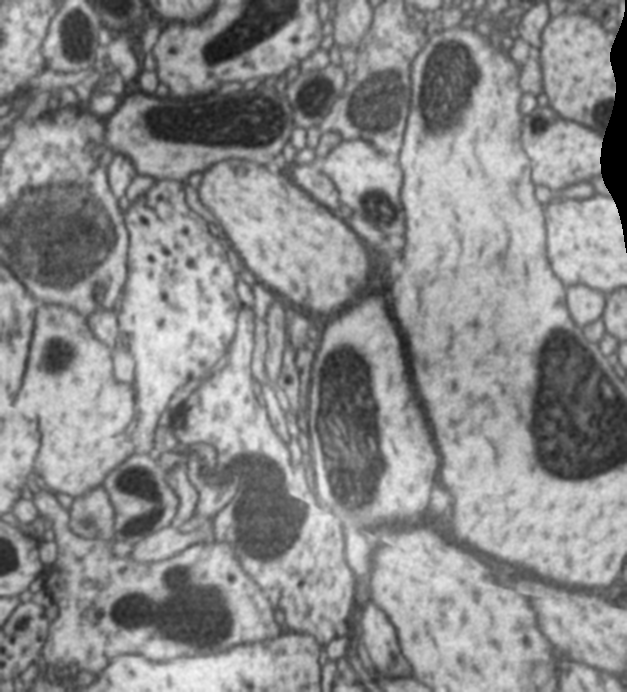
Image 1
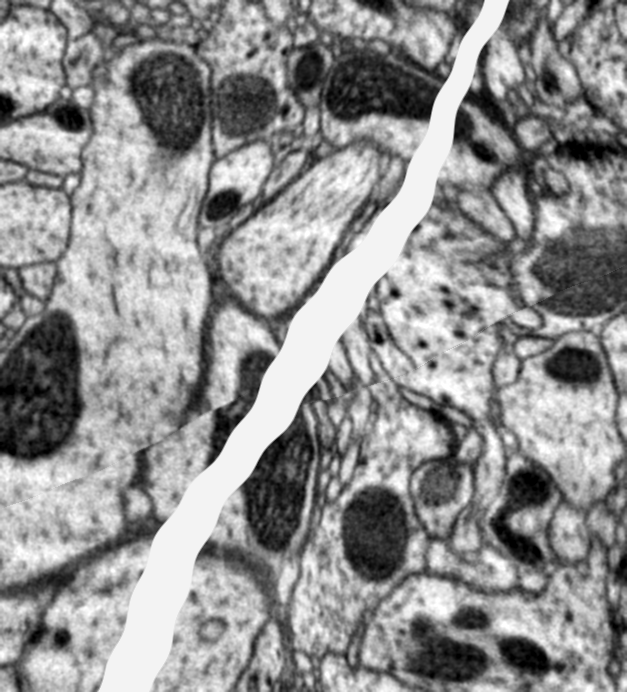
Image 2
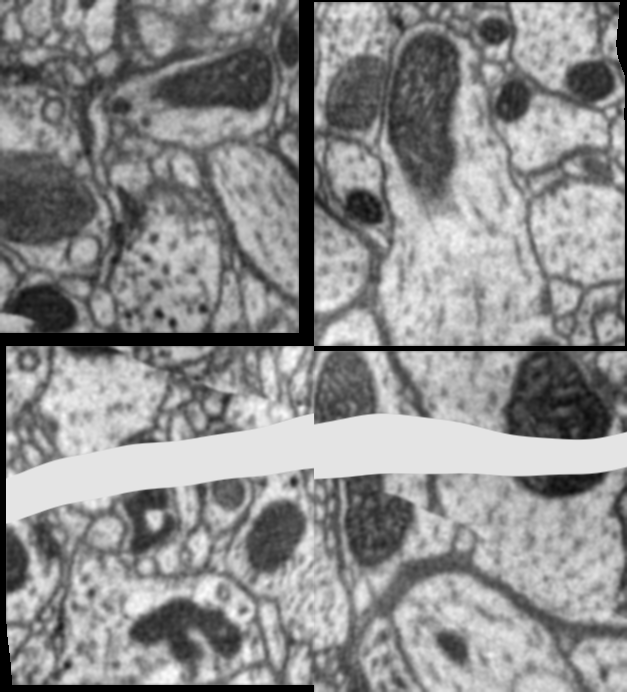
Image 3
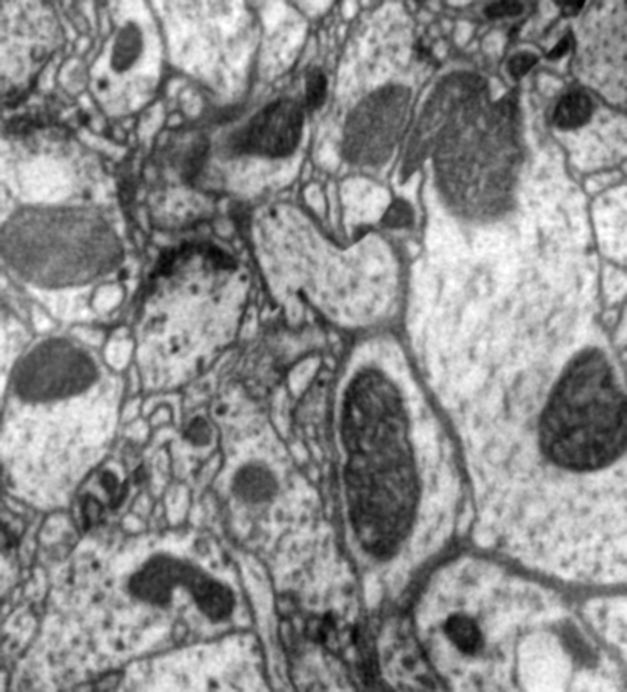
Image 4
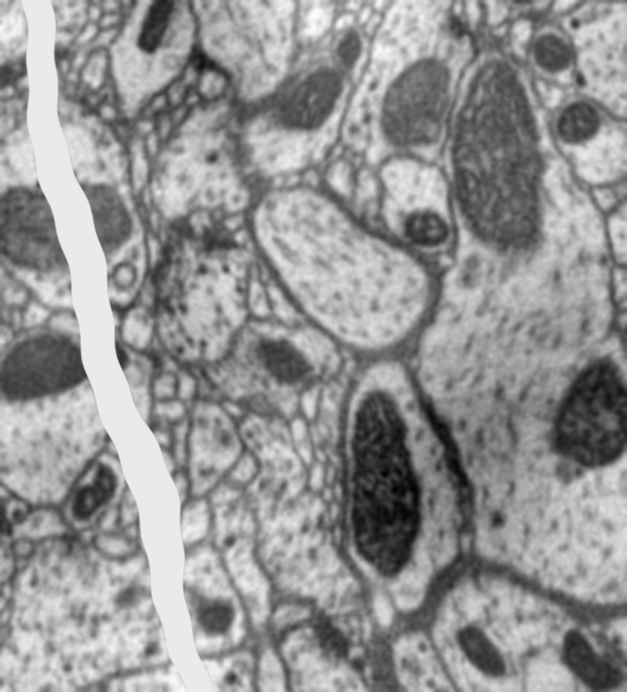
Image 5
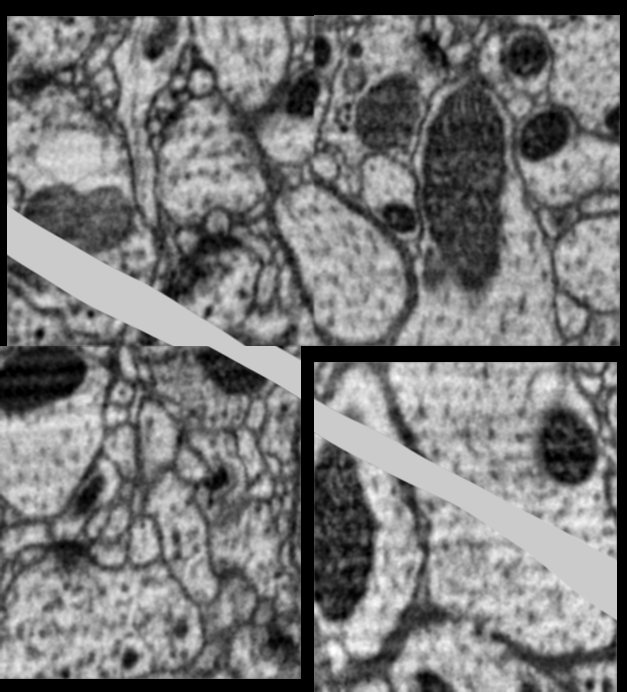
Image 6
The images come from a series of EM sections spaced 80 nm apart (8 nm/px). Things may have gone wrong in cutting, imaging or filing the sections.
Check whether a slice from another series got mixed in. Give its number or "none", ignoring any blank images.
none

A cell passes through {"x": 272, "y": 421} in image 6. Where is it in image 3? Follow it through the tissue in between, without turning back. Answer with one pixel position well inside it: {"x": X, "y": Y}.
{"x": 300, "y": 381}

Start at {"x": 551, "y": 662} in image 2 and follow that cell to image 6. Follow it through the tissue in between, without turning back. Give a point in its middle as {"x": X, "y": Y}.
{"x": 70, "y": 629}

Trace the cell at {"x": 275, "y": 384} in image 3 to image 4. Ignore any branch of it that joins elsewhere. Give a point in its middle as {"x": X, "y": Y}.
{"x": 283, "y": 404}

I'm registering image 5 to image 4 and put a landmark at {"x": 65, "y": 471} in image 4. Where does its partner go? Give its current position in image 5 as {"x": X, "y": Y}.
{"x": 59, "y": 459}

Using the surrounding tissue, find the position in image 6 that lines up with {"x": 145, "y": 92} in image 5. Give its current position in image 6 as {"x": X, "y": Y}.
{"x": 148, "y": 95}

